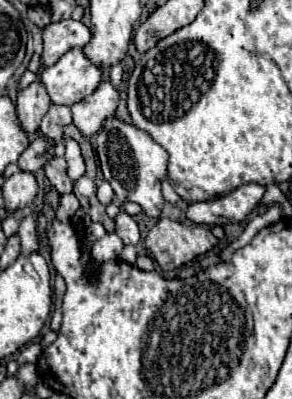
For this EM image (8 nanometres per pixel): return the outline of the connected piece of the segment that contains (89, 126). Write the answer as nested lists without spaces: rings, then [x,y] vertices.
[[[102,80],[102,84],[88,98],[72,106],[74,126],[82,132],[82,136],[86,138],[94,136],[100,130],[102,122],[116,114],[118,100],[119,94],[116,88],[108,80]]]

